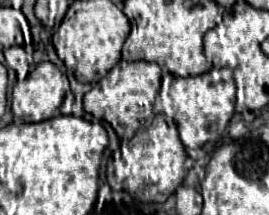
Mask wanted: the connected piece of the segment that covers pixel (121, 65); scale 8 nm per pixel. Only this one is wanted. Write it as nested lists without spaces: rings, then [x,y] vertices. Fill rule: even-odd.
[[[121,60],[83,97],[85,112],[107,120],[119,138],[131,138],[139,128],[153,120],[153,102],[161,86],[161,68],[155,62]]]

